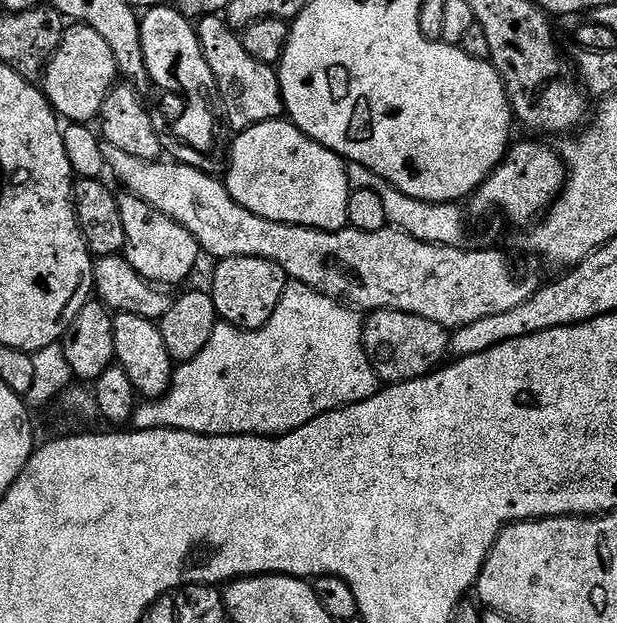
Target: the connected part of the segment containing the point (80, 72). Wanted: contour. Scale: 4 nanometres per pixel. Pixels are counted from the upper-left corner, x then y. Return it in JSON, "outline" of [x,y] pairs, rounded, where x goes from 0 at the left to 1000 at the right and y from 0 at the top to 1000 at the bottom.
{"outline":[[[117,40],[105,48],[104,64],[97,67],[97,77],[91,80],[68,122],[68,144],[78,159],[78,165],[92,186],[112,199],[133,197],[143,201],[160,193],[172,156],[182,148],[182,141],[190,138],[190,133],[191,109],[185,98],[185,83],[178,80],[178,72],[172,72],[172,64],[160,53],[152,53],[152,47],[135,40]]]}

